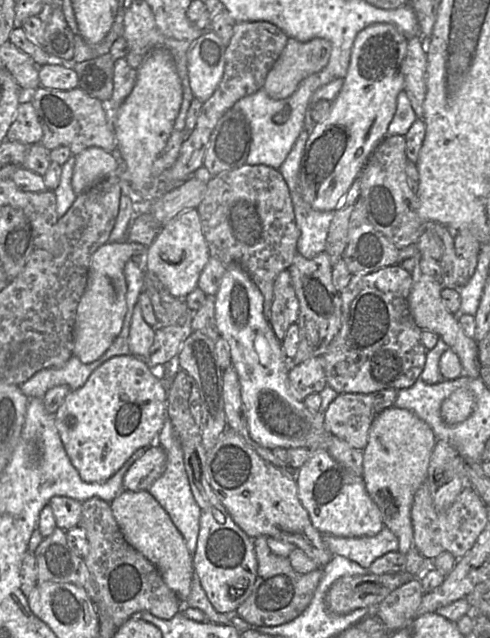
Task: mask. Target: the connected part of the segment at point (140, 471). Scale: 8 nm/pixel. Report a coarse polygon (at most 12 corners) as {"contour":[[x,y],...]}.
{"contour":[[157,443],[126,471],[123,488],[145,491],[163,474],[166,454]]}

